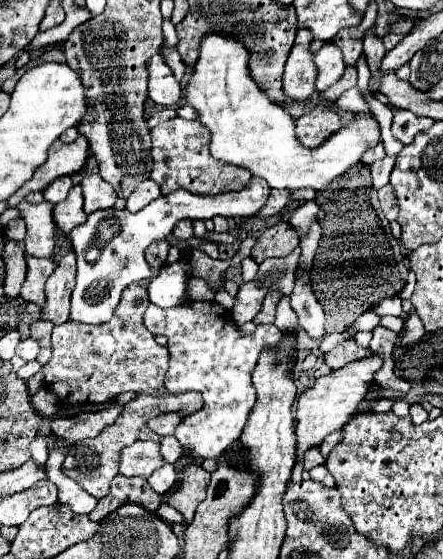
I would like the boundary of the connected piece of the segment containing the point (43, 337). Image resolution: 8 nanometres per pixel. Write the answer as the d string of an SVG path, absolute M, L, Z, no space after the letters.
M36 320L30 324L30 338L34 338L36 342L40 342L40 354L38 354L38 362L46 364L50 360L50 332L52 332L54 324L48 320Z

